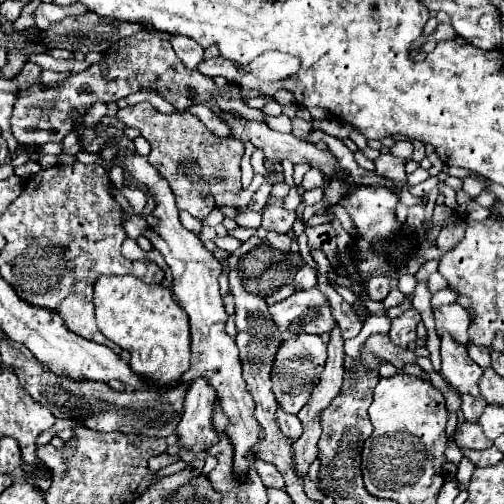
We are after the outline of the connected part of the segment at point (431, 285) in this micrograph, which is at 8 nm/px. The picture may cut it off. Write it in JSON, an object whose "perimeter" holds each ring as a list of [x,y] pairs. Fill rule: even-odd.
{"perimeter":[[[431,273],[429,275],[429,279],[427,279],[427,289],[429,289],[429,293],[433,295],[433,293],[437,293],[437,291],[441,291],[441,289],[445,289],[447,287],[447,281],[443,279],[443,275],[441,273]]]}

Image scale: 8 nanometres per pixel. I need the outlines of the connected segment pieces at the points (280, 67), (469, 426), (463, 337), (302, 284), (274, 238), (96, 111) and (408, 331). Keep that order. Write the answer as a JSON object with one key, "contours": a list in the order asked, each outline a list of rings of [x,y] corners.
{"contours":[[[[273,51],[263,53],[249,67],[245,67],[245,71],[251,71],[261,81],[277,81],[277,79],[283,79],[287,75],[293,75],[297,69],[299,69],[297,57],[273,53]]],[[[463,423],[463,425],[457,429],[455,443],[457,443],[457,447],[461,447],[461,449],[479,449],[479,451],[493,445],[489,439],[485,439],[485,435],[483,435],[483,431],[477,427],[477,423]]],[[[457,303],[441,305],[433,313],[435,313],[435,321],[437,321],[437,335],[449,333],[457,343],[463,343],[463,345],[469,343],[467,327],[469,327],[471,319],[469,319],[469,313],[461,305],[457,305]]],[[[303,265],[303,267],[297,271],[293,285],[297,285],[297,287],[303,289],[303,291],[305,291],[305,289],[311,289],[311,287],[317,285],[317,273],[315,273],[311,267]]],[[[267,231],[267,241],[269,241],[275,249],[279,249],[279,251],[283,251],[283,253],[291,251],[291,237],[287,237],[287,235],[277,235],[277,233],[273,233],[273,231]]],[[[97,102],[89,109],[83,119],[83,124],[86,127],[95,125],[99,120],[106,115],[107,104]]],[[[413,307],[409,311],[405,311],[403,315],[399,315],[397,319],[393,319],[391,321],[391,331],[389,331],[391,341],[397,347],[407,349],[407,345],[417,339],[415,337],[415,327],[417,327],[419,321],[421,321],[421,317],[419,317],[419,313]]]]}

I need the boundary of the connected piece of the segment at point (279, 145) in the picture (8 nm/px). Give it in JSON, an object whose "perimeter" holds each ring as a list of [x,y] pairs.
{"perimeter":[[[221,111],[219,119],[231,129],[231,135],[233,135],[235,139],[239,139],[241,143],[253,143],[257,149],[261,149],[261,151],[265,153],[265,159],[279,159],[279,161],[289,159],[289,161],[293,161],[293,163],[309,163],[309,165],[317,167],[321,173],[331,175],[331,177],[333,177],[333,171],[339,167],[337,159],[335,159],[329,151],[319,151],[315,145],[311,145],[311,143],[307,143],[307,141],[303,141],[303,139],[297,139],[297,137],[293,137],[293,135],[283,135],[283,133],[279,133],[279,131],[273,131],[273,129],[269,129],[267,123],[247,121],[247,119],[235,117],[235,115],[229,113],[229,111]]]}

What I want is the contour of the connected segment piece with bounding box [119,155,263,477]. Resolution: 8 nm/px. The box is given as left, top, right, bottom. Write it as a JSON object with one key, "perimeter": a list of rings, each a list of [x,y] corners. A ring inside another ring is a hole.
{"perimeter":[[[131,155],[123,163],[119,163],[123,171],[129,171],[139,185],[149,187],[149,191],[157,199],[157,209],[153,211],[155,217],[159,217],[159,225],[153,225],[153,231],[147,233],[153,247],[161,251],[165,257],[165,263],[173,271],[173,295],[179,301],[179,305],[189,315],[189,327],[191,327],[191,367],[183,373],[183,381],[193,381],[197,377],[207,377],[209,383],[213,383],[217,397],[221,399],[221,407],[225,415],[229,415],[229,437],[235,445],[235,457],[233,457],[233,471],[241,477],[249,469],[245,455],[249,449],[255,447],[257,439],[263,435],[261,427],[253,415],[253,397],[249,395],[245,381],[241,377],[241,361],[239,361],[239,349],[235,345],[235,339],[227,335],[225,323],[229,315],[225,313],[223,299],[219,293],[217,277],[221,273],[221,263],[215,259],[211,251],[203,247],[199,237],[191,231],[187,231],[179,221],[179,211],[175,207],[175,197],[169,189],[169,185],[159,177],[159,173],[147,163],[145,157]]]}

